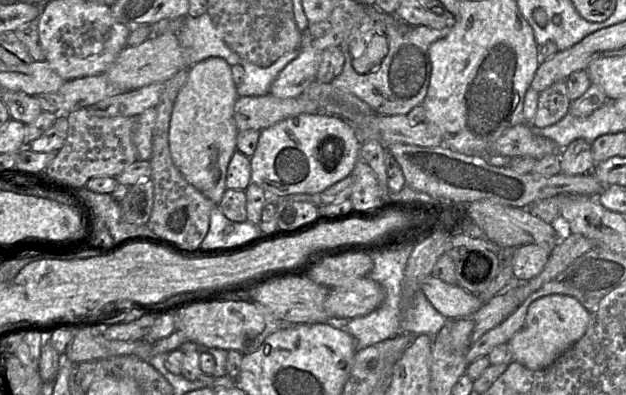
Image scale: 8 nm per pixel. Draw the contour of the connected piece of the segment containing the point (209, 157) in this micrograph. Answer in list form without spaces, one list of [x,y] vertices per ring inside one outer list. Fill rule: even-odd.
[[[208,57],[188,69],[188,77],[175,99],[169,123],[168,141],[174,165],[188,183],[216,205],[219,205],[226,190],[227,167],[236,151],[238,129],[234,120],[234,104],[237,98],[236,85],[231,76],[231,66],[222,58]]]

